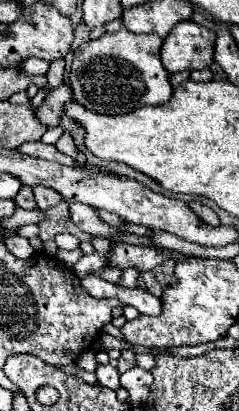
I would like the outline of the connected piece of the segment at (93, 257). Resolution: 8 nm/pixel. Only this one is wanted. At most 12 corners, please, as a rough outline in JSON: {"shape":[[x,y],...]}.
{"shape":[[100,254],[82,256],[76,262],[78,276],[108,268]]}

